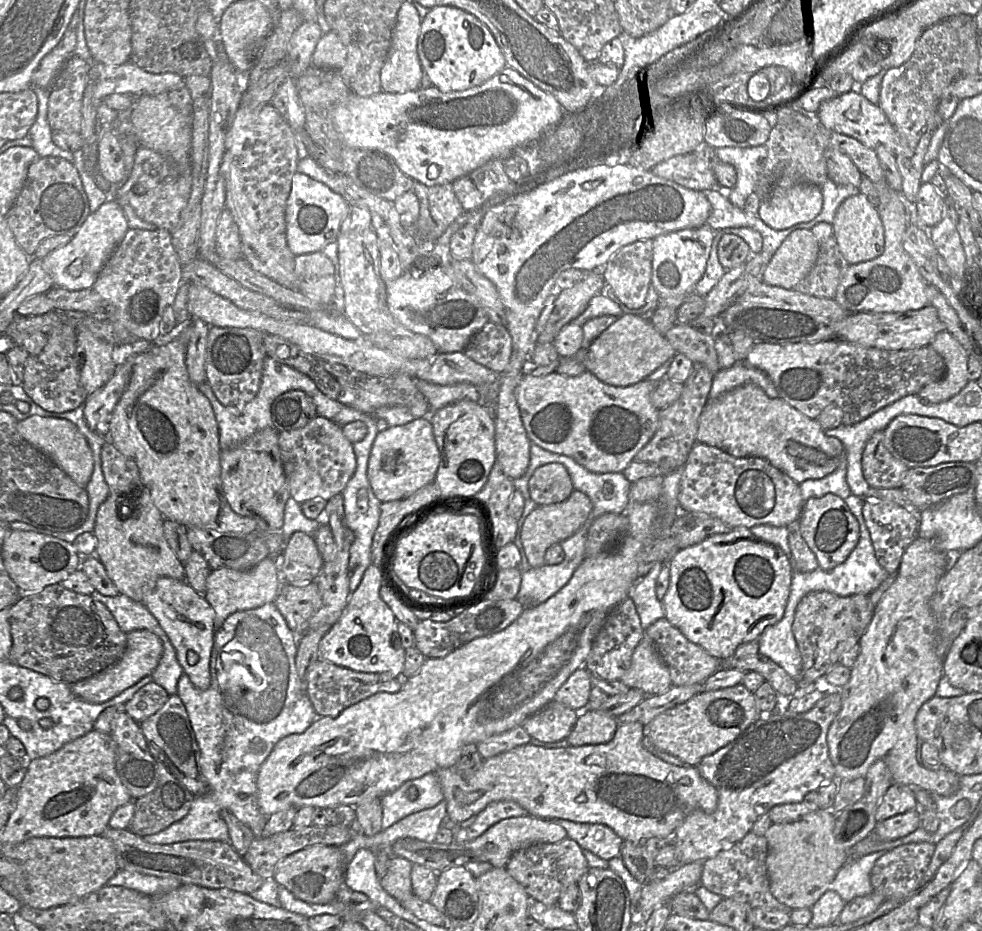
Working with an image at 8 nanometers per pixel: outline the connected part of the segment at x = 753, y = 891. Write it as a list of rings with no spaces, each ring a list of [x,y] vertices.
[[[749,832],[731,848],[703,861],[700,885],[723,898],[736,898],[749,903],[753,908],[775,909],[790,913],[792,909],[779,902],[770,891],[766,868],[768,843],[764,835]]]

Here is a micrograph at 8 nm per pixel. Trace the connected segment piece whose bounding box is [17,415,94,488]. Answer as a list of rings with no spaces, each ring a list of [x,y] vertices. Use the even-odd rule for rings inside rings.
[[[33,415],[20,420],[17,429],[26,441],[49,456],[77,485],[85,488],[91,478],[94,461],[86,438],[75,424],[66,419]]]

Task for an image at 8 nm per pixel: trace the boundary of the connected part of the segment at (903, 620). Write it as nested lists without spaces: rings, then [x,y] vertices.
[[[917,537],[914,540],[914,542],[910,546],[908,546],[908,548],[905,550],[902,556],[900,568],[898,572],[894,575],[893,583],[887,589],[887,591],[881,596],[877,606],[874,608],[874,614],[872,620],[859,640],[858,644],[860,646],[860,653],[853,667],[851,668],[850,680],[846,685],[844,685],[841,688],[833,688],[839,690],[842,700],[842,707],[838,715],[835,717],[832,724],[830,725],[827,733],[829,756],[835,769],[836,780],[838,781],[853,780],[856,778],[865,777],[870,766],[876,760],[880,759],[883,760],[888,766],[892,774],[894,784],[907,785],[912,788],[923,788],[926,791],[929,791],[931,793],[937,793],[941,796],[951,796],[958,791],[959,789],[958,774],[946,768],[941,768],[939,770],[930,770],[925,768],[917,761],[916,750],[917,750],[918,736],[915,727],[915,718],[919,709],[925,702],[927,702],[936,694],[936,690],[939,685],[940,679],[944,675],[943,665],[945,656],[943,657],[941,656],[941,648],[937,642],[936,623],[929,608],[929,601],[937,590],[937,584],[939,579],[946,572],[950,564],[952,563],[953,559],[954,555],[949,555],[945,552],[938,551],[934,548],[934,546],[929,540]]]

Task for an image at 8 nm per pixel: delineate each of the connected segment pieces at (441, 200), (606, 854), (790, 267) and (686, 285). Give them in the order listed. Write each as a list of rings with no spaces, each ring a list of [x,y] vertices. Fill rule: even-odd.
[[[414,181],[412,191],[420,203],[413,235],[421,245],[435,245],[446,229],[467,212],[457,199],[452,184],[426,186]]]
[[[558,818],[542,820],[560,825],[567,832],[567,837],[577,842],[583,850],[588,850],[606,861],[620,855],[623,839],[607,825]]]
[[[811,229],[793,231],[782,242],[763,273],[763,282],[793,289],[816,263],[820,243]]]
[[[708,224],[662,234],[653,239],[651,284],[661,298],[694,292],[695,285],[706,270],[712,242],[713,229]]]

